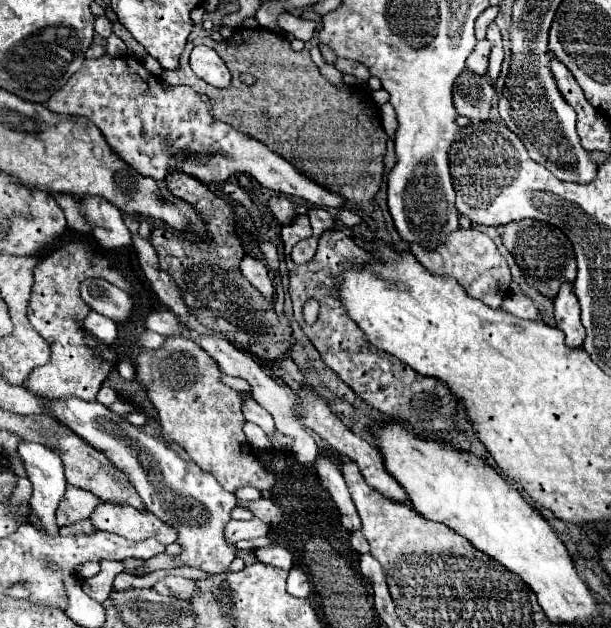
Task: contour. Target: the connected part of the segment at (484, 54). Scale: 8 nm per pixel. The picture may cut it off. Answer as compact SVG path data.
M487 40L477 42L475 50L471 52L471 56L467 58L467 68L475 74L485 74L487 72L487 58L491 52L491 44Z

